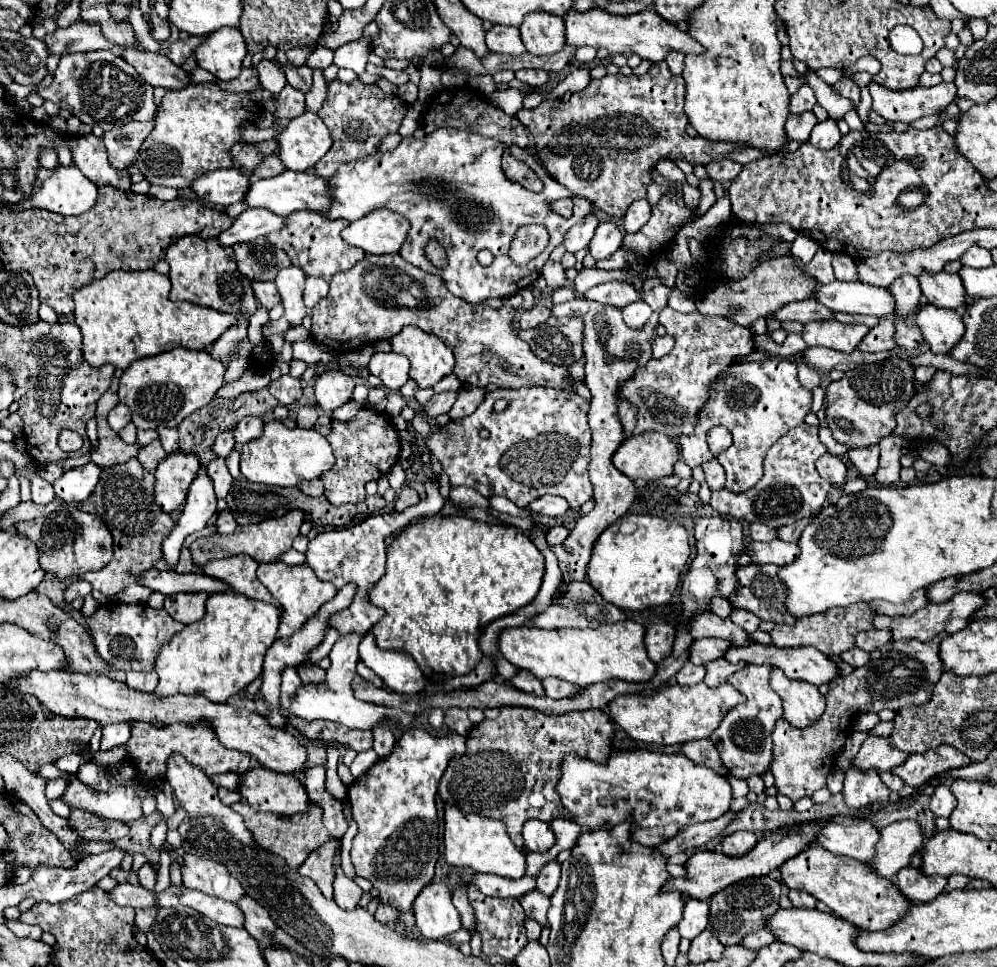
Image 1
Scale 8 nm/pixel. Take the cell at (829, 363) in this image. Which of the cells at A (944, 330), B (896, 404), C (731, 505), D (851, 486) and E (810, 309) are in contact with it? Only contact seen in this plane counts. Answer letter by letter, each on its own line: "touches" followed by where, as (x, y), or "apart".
A: apart
B: touches (870, 362)
C: apart
D: apart
E: apart

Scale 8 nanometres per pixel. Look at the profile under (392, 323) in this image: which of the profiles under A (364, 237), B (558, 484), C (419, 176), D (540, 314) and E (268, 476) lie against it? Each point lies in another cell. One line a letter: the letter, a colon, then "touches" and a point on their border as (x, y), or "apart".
A: touches (382, 254)
B: touches (536, 385)
C: touches (440, 279)
D: touches (516, 323)
E: apart

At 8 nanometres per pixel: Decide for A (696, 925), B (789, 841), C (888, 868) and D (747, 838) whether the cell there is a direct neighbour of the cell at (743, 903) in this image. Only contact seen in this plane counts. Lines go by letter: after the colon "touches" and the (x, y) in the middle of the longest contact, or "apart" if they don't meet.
A: touches (708, 914)
B: touches (734, 882)
C: apart
D: apart

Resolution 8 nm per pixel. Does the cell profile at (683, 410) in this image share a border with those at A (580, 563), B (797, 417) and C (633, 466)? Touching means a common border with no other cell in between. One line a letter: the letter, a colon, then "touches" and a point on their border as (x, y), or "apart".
A: touches (631, 377)
B: touches (706, 404)
C: touches (660, 433)

